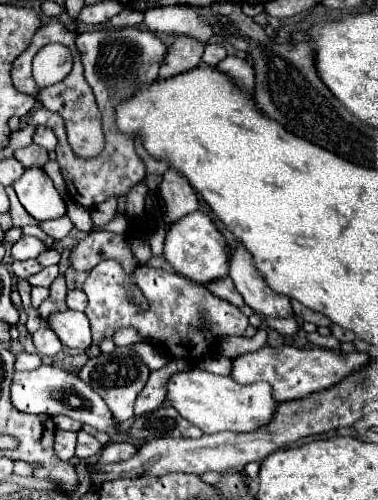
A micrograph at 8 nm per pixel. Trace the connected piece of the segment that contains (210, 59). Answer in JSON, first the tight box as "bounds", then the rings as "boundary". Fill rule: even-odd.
{"bounds":[202,45,226,65],"boundary":[[[206,45],[202,61],[208,65],[218,65],[222,61],[222,57],[226,57],[226,49],[222,45]]]}

